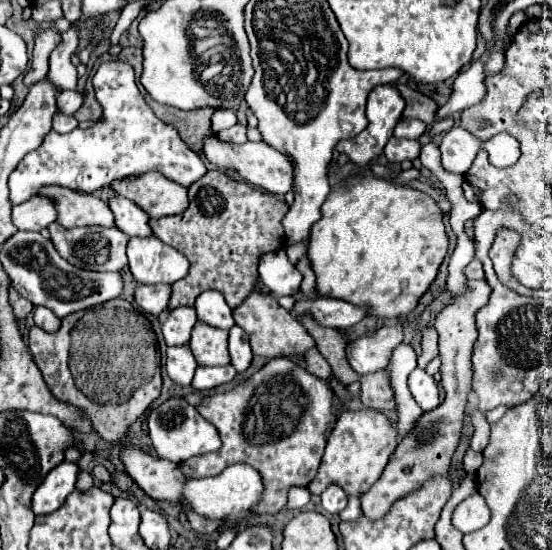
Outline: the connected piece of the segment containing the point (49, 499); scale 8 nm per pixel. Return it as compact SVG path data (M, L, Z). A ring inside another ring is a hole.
M69 461L59 463L59 467L53 467L33 493L33 515L49 515L57 511L63 505L63 499L67 499L67 495L75 491L77 473L79 467Z

